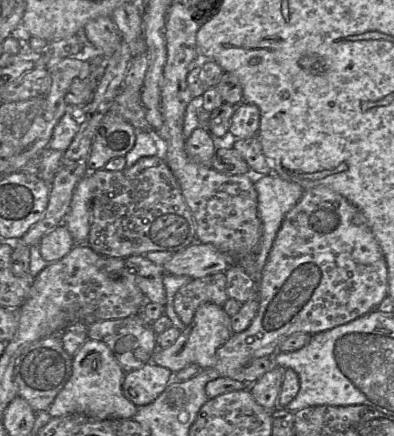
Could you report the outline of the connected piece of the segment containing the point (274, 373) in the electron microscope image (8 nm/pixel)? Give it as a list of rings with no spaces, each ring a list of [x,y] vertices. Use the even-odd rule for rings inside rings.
[[[275,365],[270,371],[257,379],[250,388],[256,402],[273,413],[278,406],[286,368]]]

